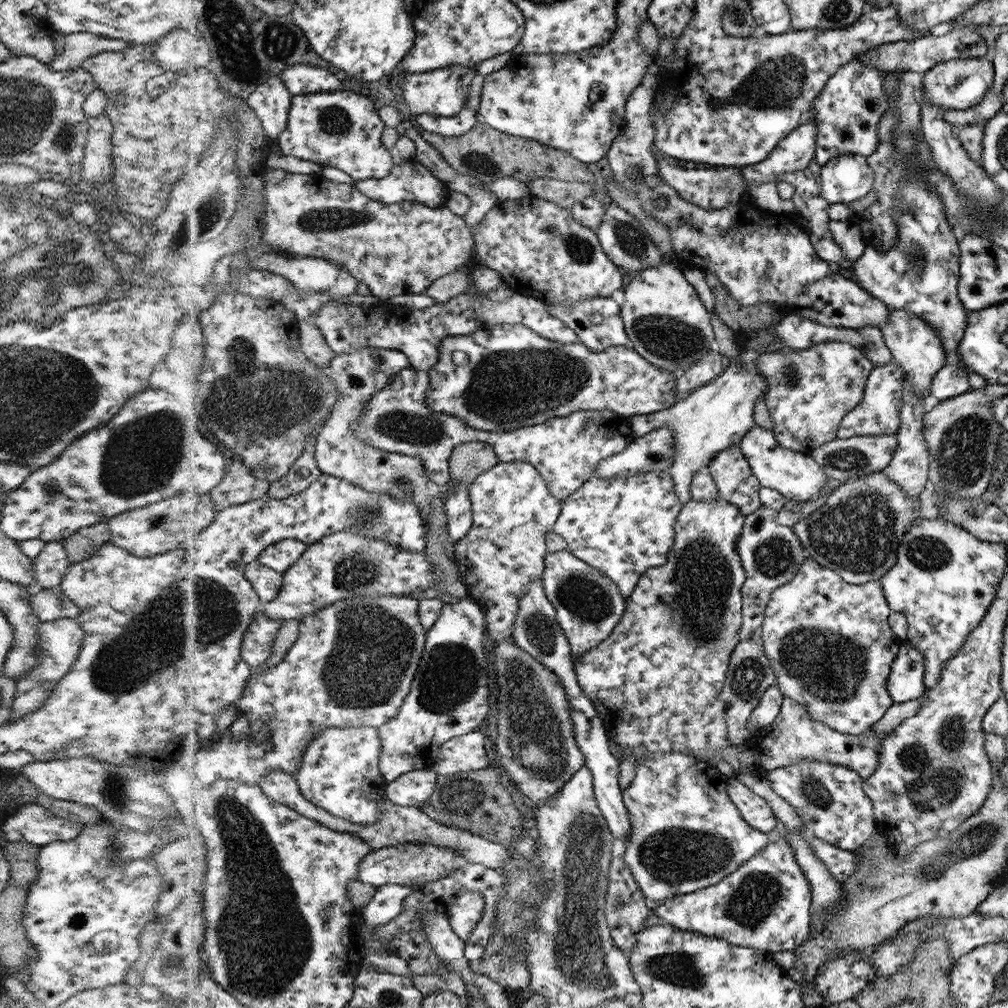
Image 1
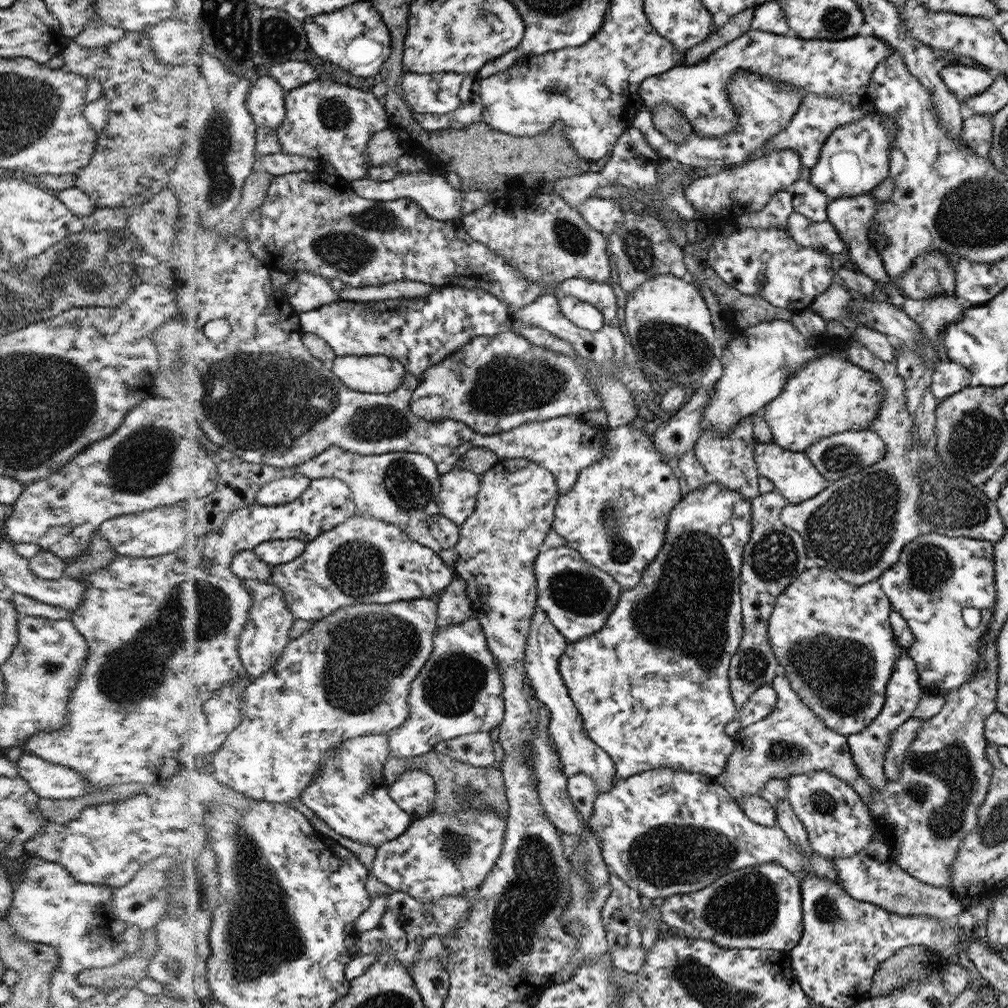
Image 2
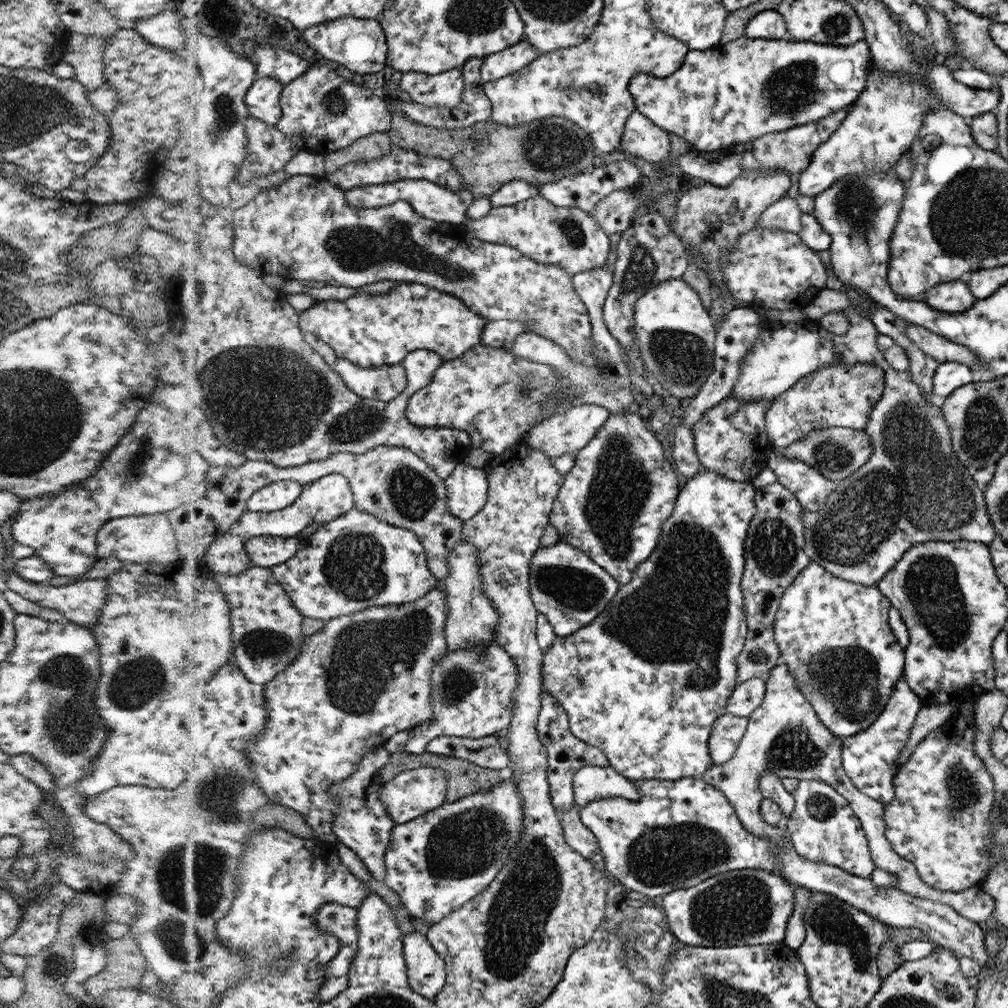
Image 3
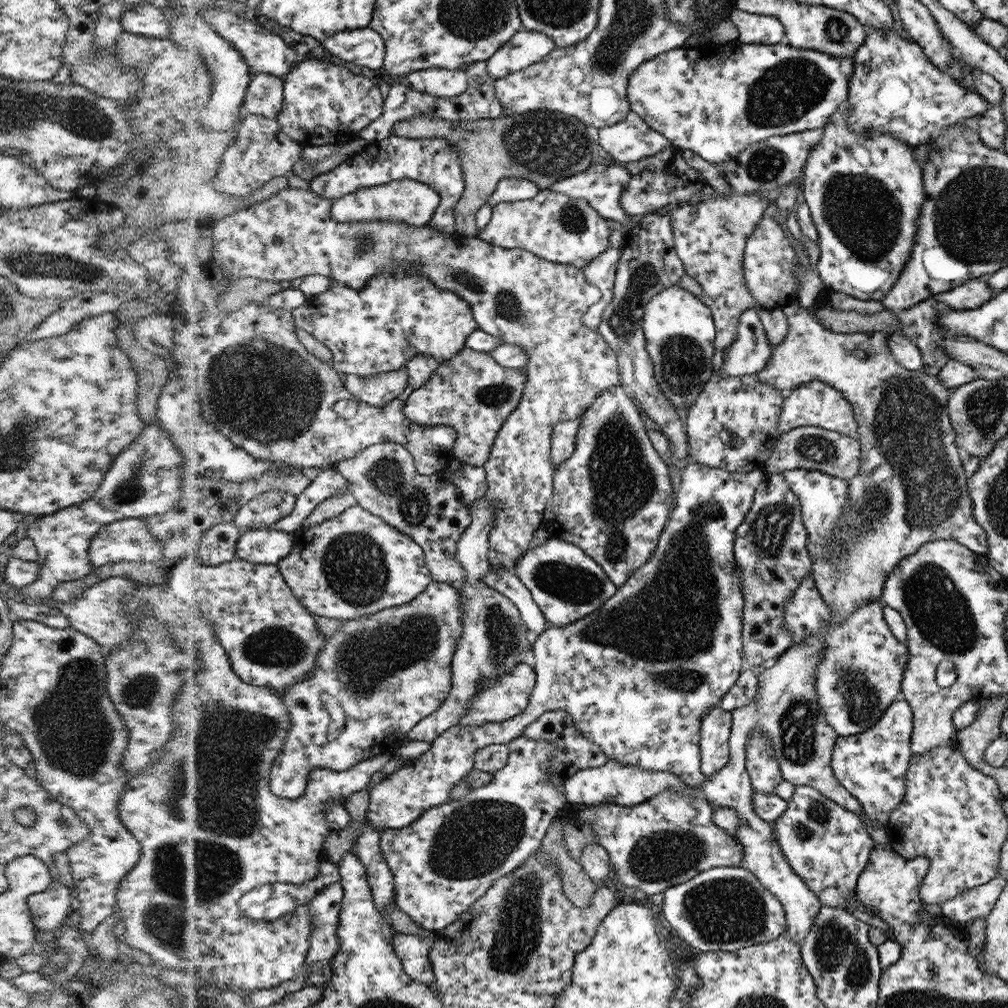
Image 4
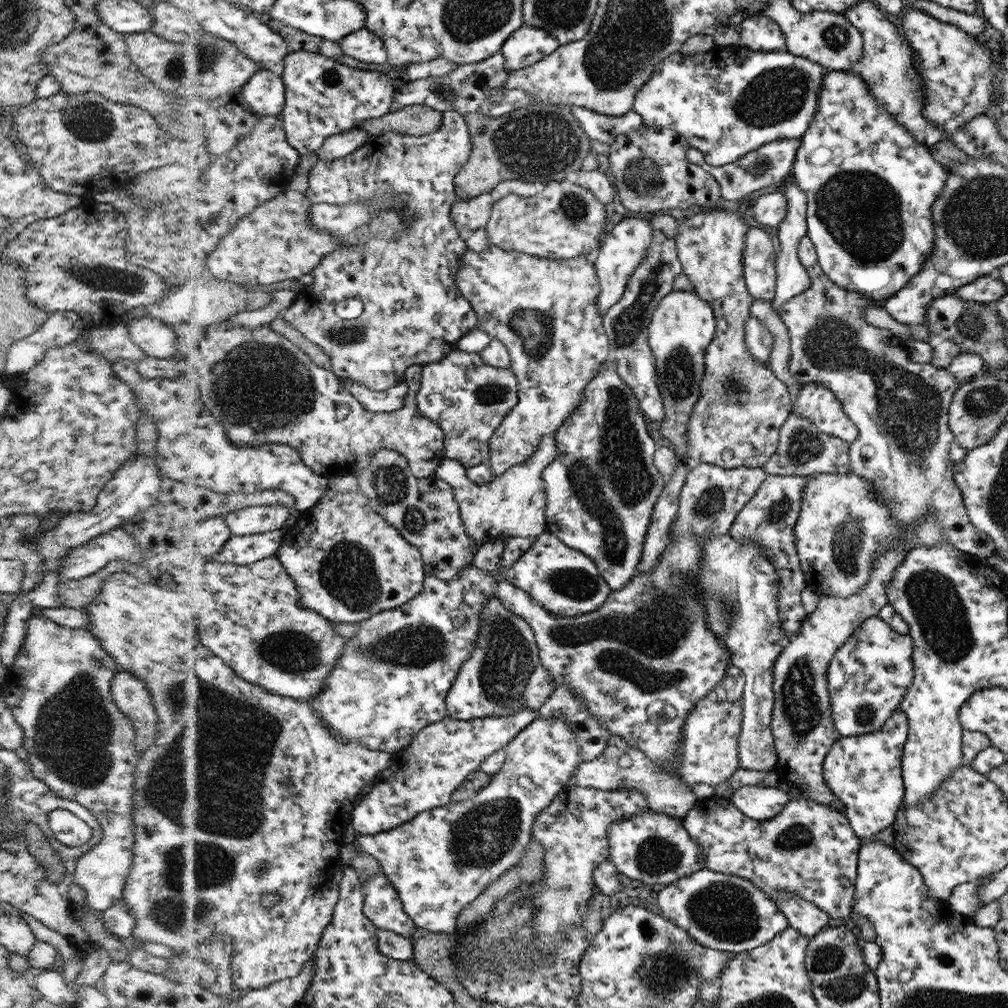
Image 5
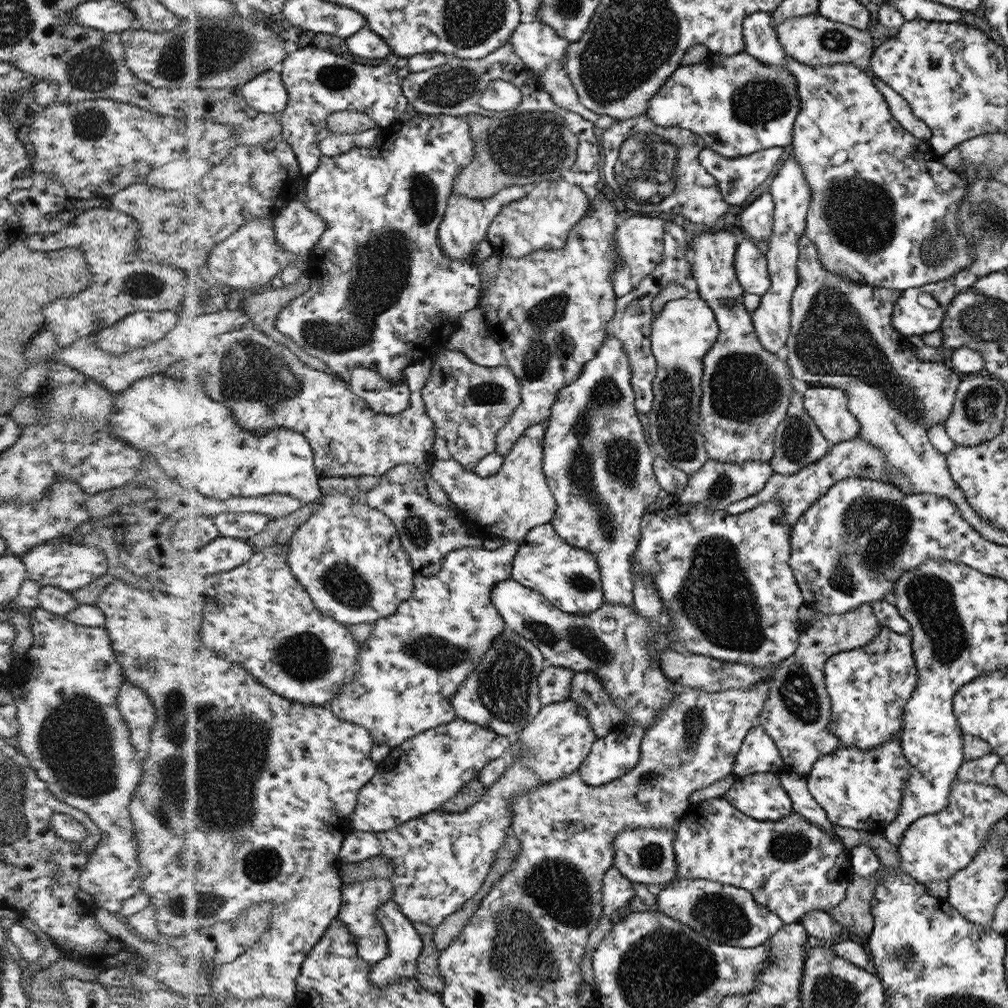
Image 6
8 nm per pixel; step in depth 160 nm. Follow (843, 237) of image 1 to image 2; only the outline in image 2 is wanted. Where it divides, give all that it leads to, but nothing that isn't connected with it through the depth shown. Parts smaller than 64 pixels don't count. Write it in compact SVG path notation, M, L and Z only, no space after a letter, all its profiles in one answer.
M793 211L787 217L785 228L799 245L813 249L824 248L830 254L846 251L846 246L833 225L824 222L809 222L807 218Z

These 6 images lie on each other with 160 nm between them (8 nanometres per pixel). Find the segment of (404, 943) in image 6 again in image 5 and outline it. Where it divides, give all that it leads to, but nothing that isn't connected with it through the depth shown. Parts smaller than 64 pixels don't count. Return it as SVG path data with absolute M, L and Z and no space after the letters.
M382 872L372 876L365 882L364 889L366 892L364 910L367 918L377 928L397 933L413 942L413 935L418 927L405 912L400 895L387 875Z

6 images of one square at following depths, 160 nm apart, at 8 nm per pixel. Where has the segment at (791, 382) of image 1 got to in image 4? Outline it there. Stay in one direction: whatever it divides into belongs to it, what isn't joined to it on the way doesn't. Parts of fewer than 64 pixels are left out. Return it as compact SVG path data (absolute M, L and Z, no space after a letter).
M804 382L785 393L780 418L777 421L777 432L783 434L801 426L815 426L839 434L847 434L849 437L857 437L856 418L848 399L841 394L841 391L825 382Z

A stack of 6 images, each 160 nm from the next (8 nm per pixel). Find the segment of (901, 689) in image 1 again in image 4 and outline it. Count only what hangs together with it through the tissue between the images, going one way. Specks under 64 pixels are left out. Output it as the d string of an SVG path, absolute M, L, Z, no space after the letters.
M900 696L885 709L883 716L872 728L868 728L863 733L856 735L837 736L831 756L832 771L837 782L840 782L840 785L844 786L845 790L848 790L849 794L852 794L863 807L864 813L862 816L864 818L861 818L862 822L865 822L865 818L868 818L868 820L874 820L878 826L883 827L887 823L888 817L891 816L892 810L904 798L904 793L906 792L906 770L908 770L908 760L911 757L913 724L915 724L915 721L912 718L912 709L908 702L905 702Z

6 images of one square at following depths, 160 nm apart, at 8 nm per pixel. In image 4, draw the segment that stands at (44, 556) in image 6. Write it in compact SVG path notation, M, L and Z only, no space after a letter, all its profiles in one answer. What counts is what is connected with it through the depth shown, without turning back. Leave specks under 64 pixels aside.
M125 518L101 527L89 542L89 562L94 567L107 562L160 562L163 547L149 533L143 518Z

